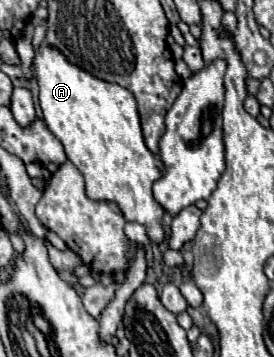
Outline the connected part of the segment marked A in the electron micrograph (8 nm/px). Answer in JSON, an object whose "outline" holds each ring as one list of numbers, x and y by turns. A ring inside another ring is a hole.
{"outline":[[46,44,36,54,32,66,40,84,38,98,40,98,40,108,48,124,48,130,62,142,68,160,82,172,86,180,86,196,96,202,102,202,102,200,114,202,128,222,142,224,146,228,148,238,154,244,160,244,166,236,162,226,162,218,166,212,164,208,160,208,160,204,156,204,152,196,152,184,160,178,160,168,164,168,164,164,160,164,160,158,156,158,144,144,140,114,138,114,132,92,128,92,118,84,98,80,92,74,80,70,78,66,72,66,58,50]]}

